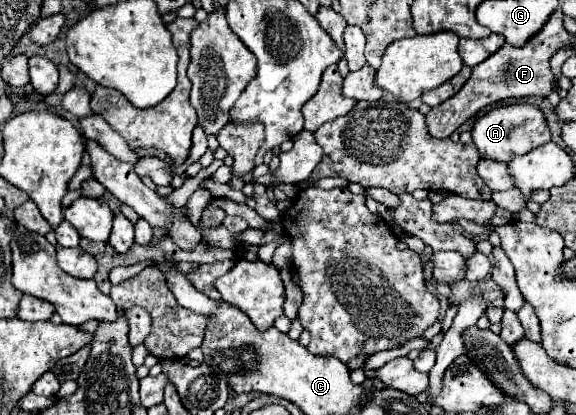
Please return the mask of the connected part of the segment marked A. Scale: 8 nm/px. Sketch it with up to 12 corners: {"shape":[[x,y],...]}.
{"shape":[[531,103],[483,113],[473,129],[479,155],[507,163],[551,141]]}

